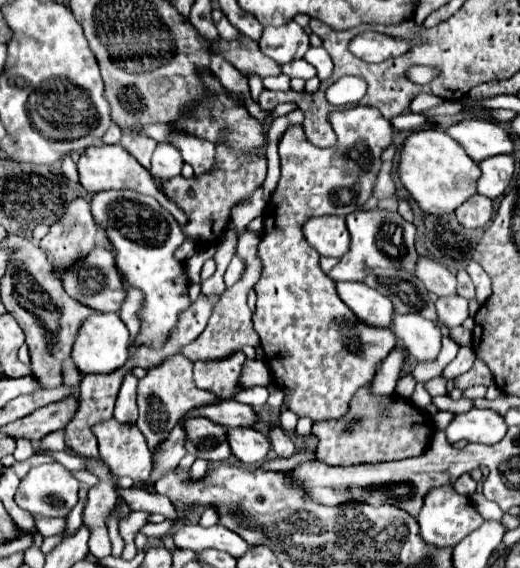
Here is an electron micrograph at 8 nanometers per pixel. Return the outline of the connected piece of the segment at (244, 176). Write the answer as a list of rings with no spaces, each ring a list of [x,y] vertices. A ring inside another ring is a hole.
[[[217,145],[217,165],[211,173],[185,179],[185,177],[171,177],[167,181],[159,181],[159,189],[171,197],[171,201],[183,209],[187,215],[187,225],[181,227],[185,239],[193,241],[199,247],[209,247],[219,241],[231,221],[231,209],[245,201],[257,187],[263,185],[267,173],[267,159],[265,157],[239,157],[231,153],[227,147]],[[193,191],[193,197],[189,195]]]

